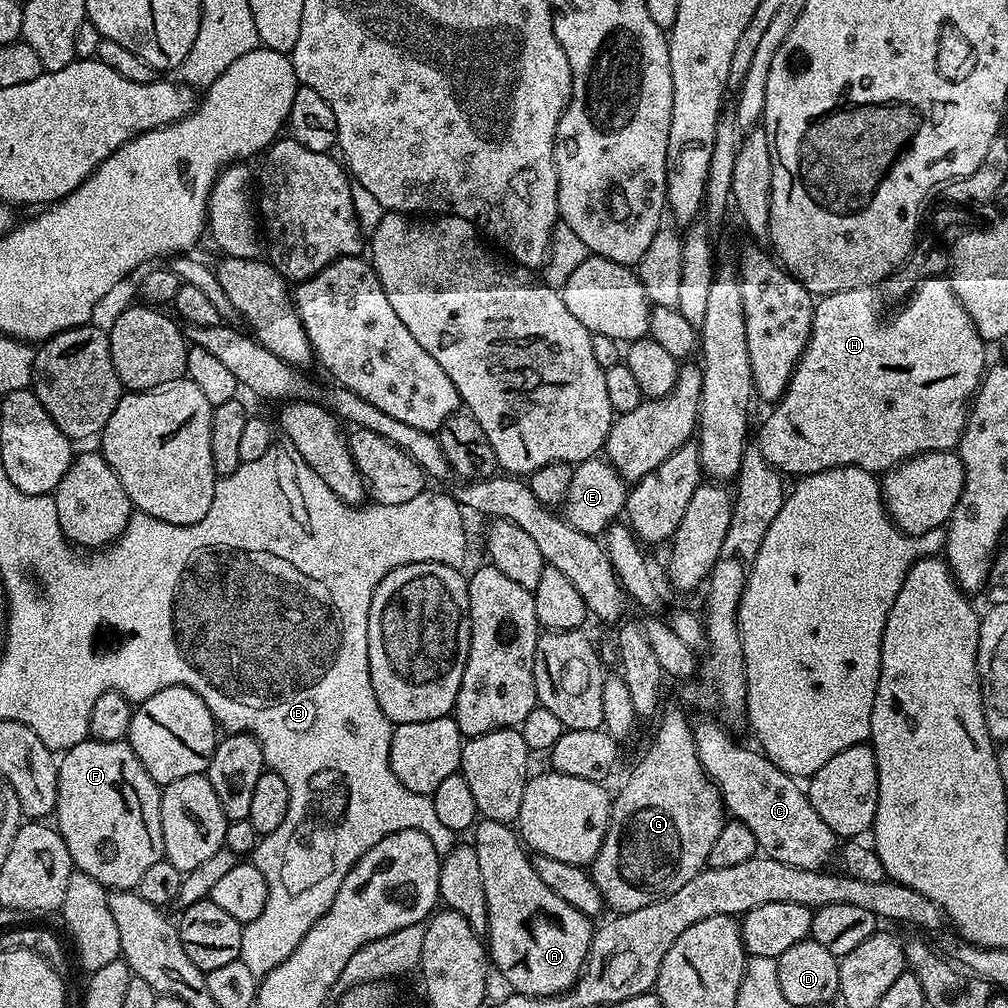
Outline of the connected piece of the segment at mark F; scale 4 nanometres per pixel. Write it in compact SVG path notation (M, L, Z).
M89 738L80 744L75 744L73 748L69 748L67 752L63 753L58 760L58 802L56 803L56 811L54 813L54 824L61 838L66 842L66 850L70 850L70 858L75 871L90 874L90 878L94 878L103 888L109 890L135 889L136 884L142 882L142 874L146 874L146 870L150 866L154 866L154 862L164 859L162 814L160 813L161 791L161 785L156 784L154 778L150 778L150 774L146 774L146 766L142 766L142 762L138 762L138 754L134 754L132 747L124 740L102 742L101 740Z

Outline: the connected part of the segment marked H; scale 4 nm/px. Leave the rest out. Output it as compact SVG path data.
M937 274L927 277L916 285L914 291L903 301L904 304L893 316L884 316L884 308L880 305L881 293L875 287L865 286L854 290L842 290L829 296L819 297L815 301L814 322L808 345L788 383L788 391L775 401L772 413L764 420L760 433L755 433L754 444L770 466L774 466L782 474L792 478L806 477L827 468L844 468L853 464L873 474L883 474L890 468L908 460L911 456L918 456L921 452L946 452L955 449L960 443L960 435L968 421L970 405L983 381L986 371L984 364L984 348L986 341L980 337L970 314L962 306L962 302L954 294L951 279L942 278Z

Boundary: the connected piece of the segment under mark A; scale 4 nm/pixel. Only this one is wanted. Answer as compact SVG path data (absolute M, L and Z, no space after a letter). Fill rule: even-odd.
M481 819L475 825L474 847L478 854L478 870L482 870L482 890L488 907L488 931L486 951L500 976L509 984L513 993L521 996L558 996L576 985L576 979L584 969L588 951L592 945L594 924L583 916L570 902L566 902L534 870L529 853L512 824Z

